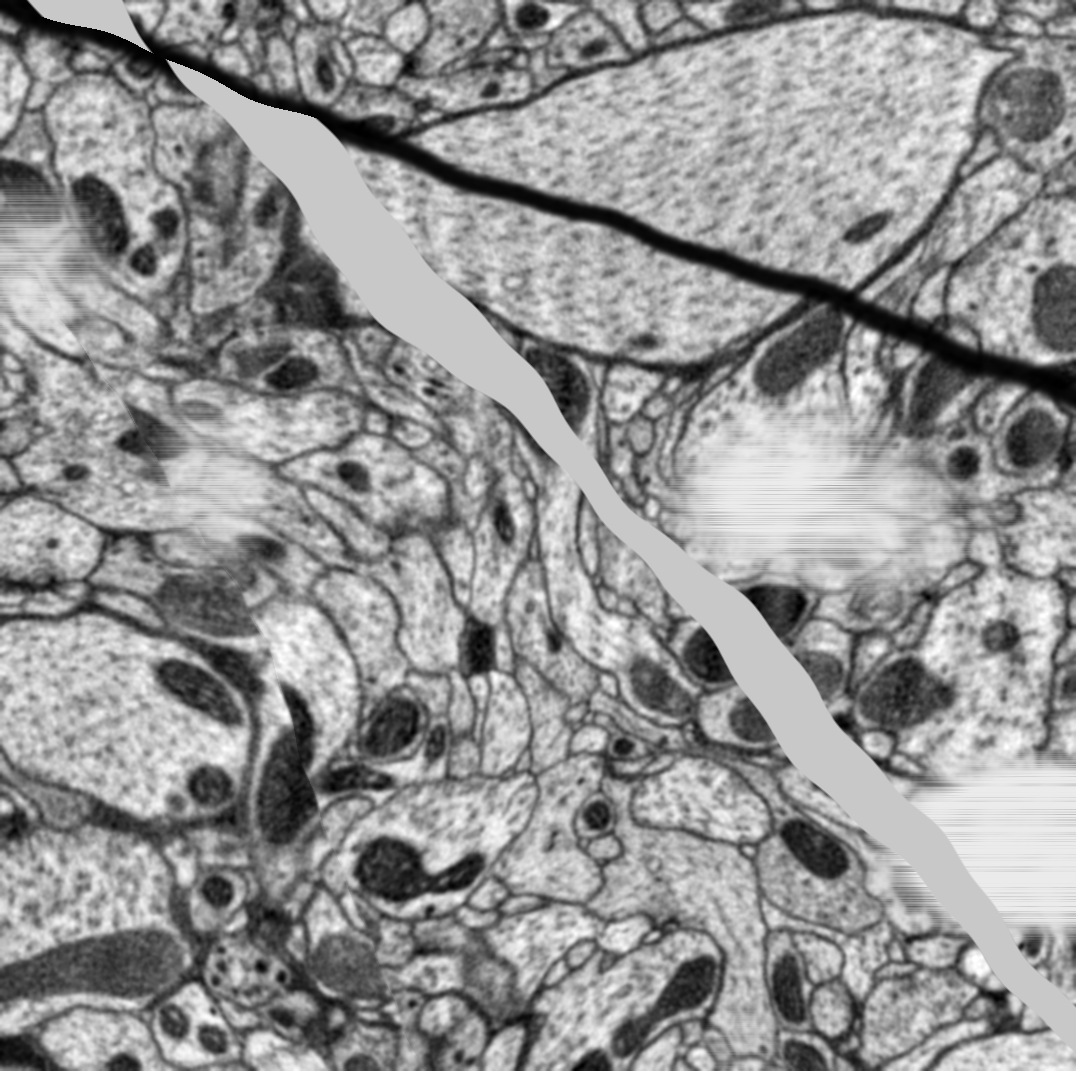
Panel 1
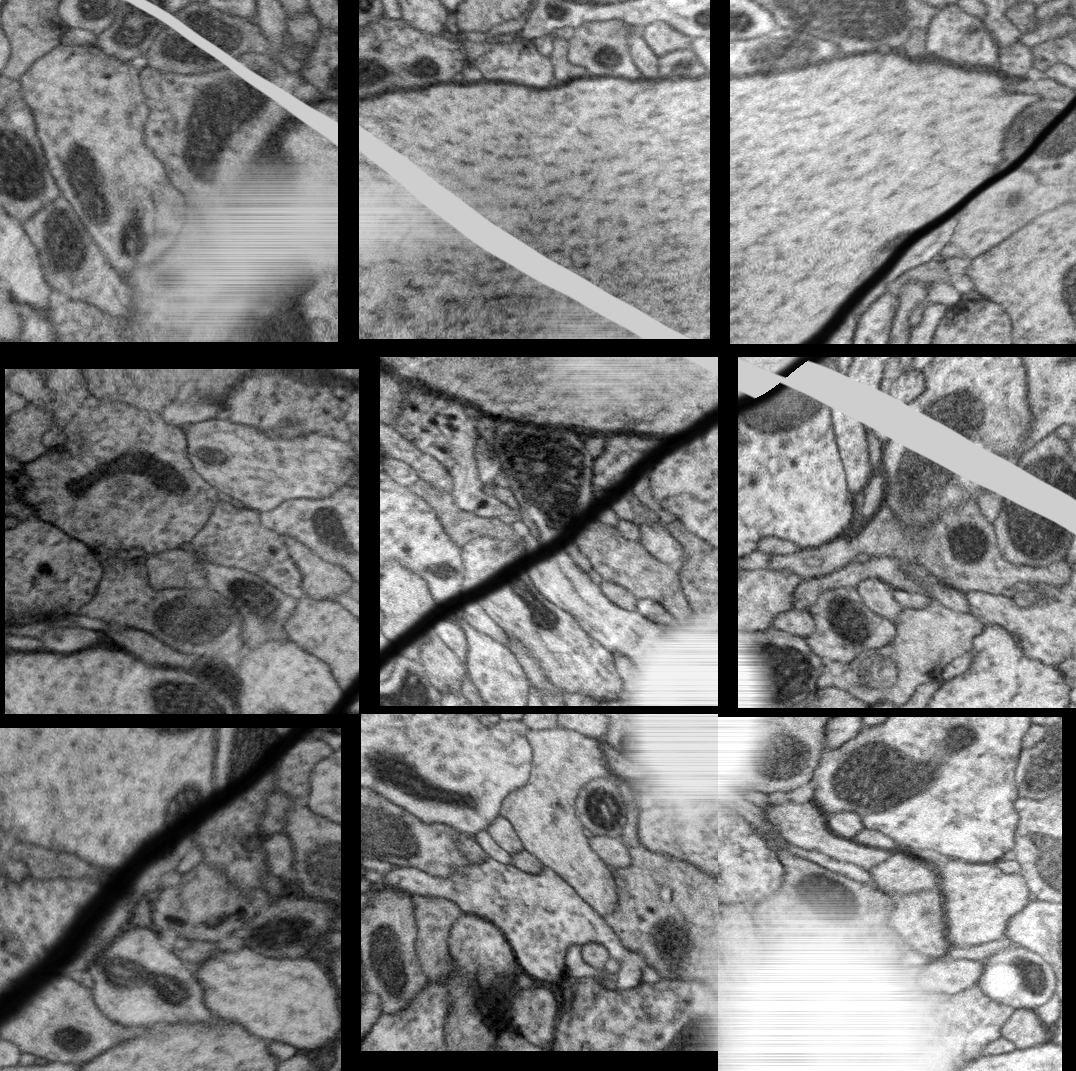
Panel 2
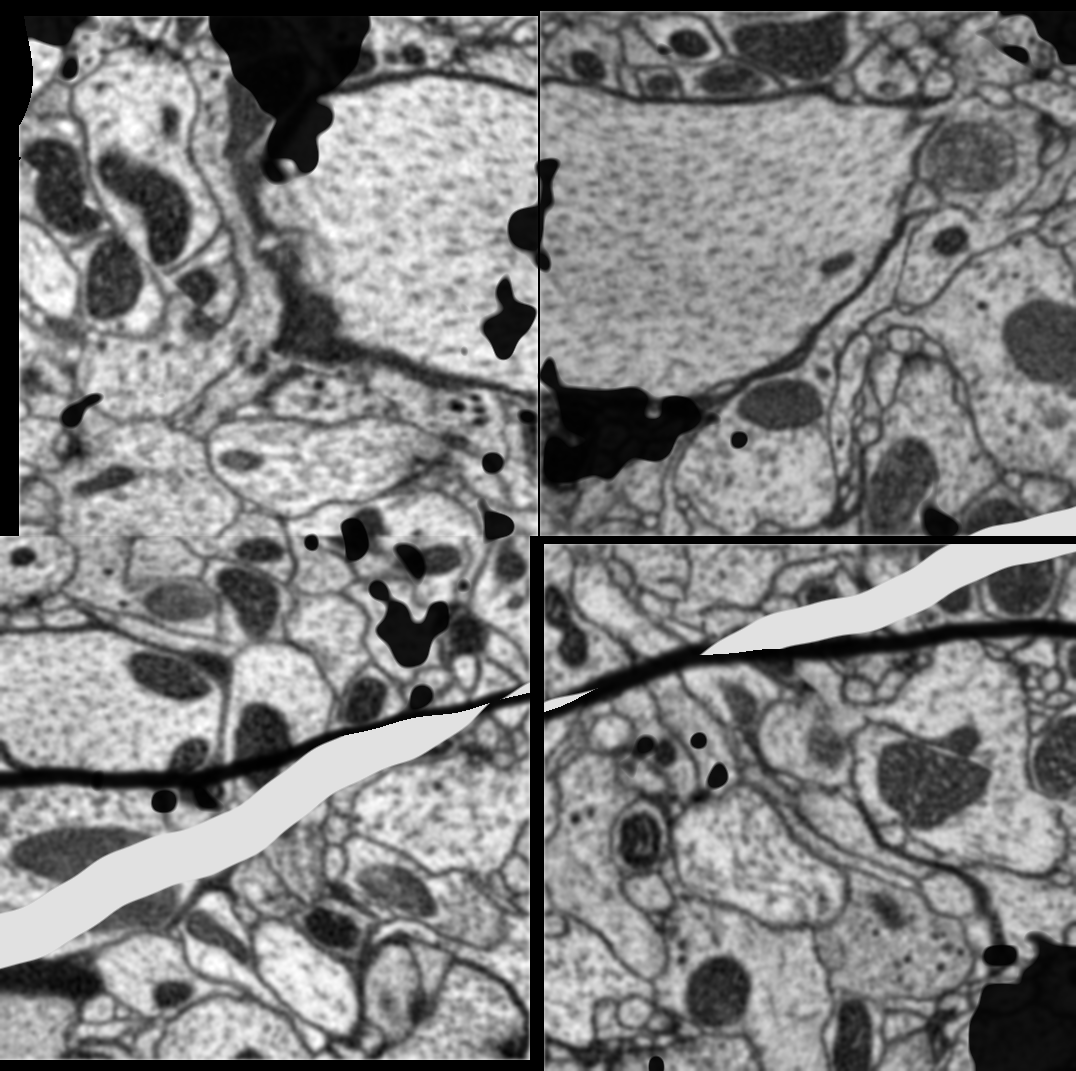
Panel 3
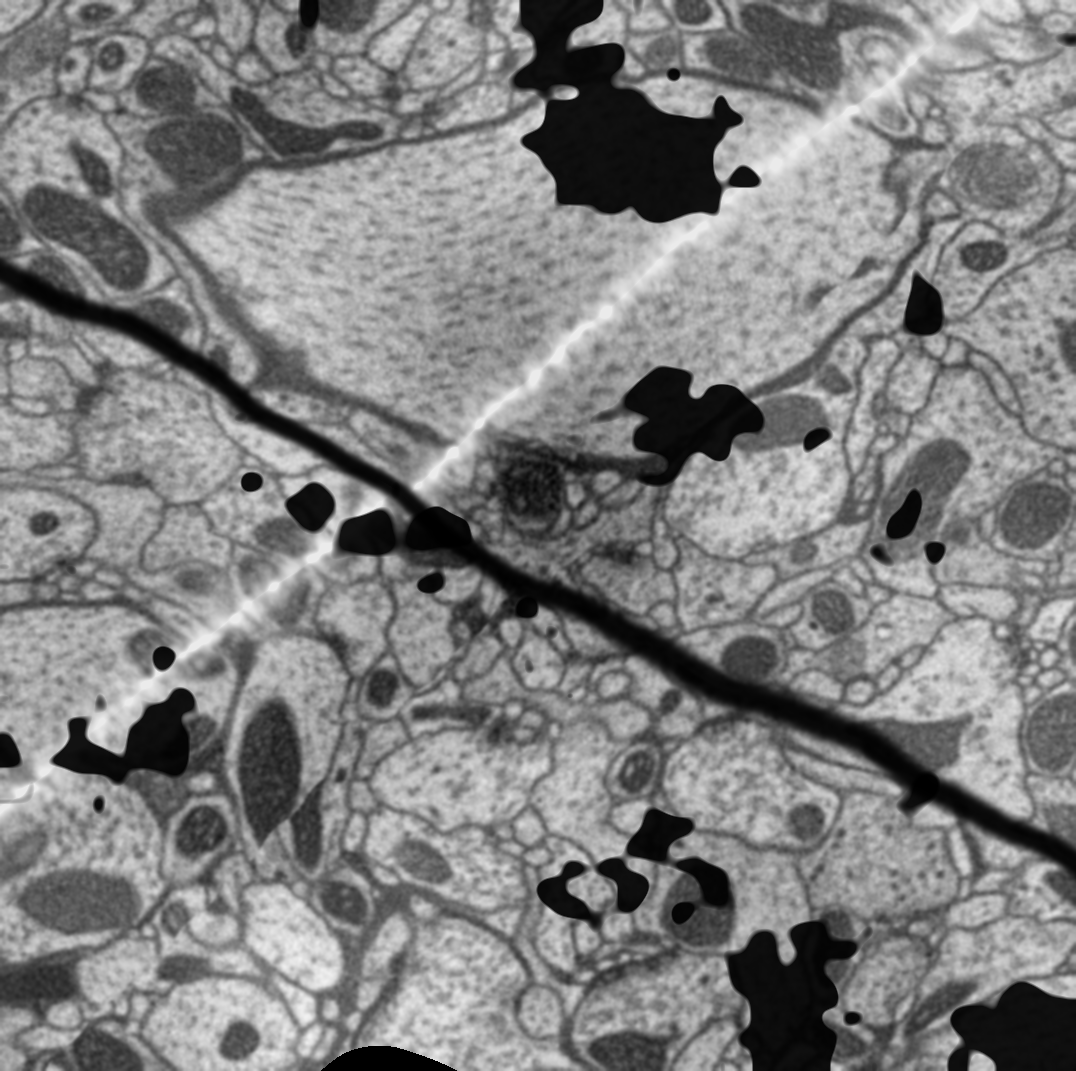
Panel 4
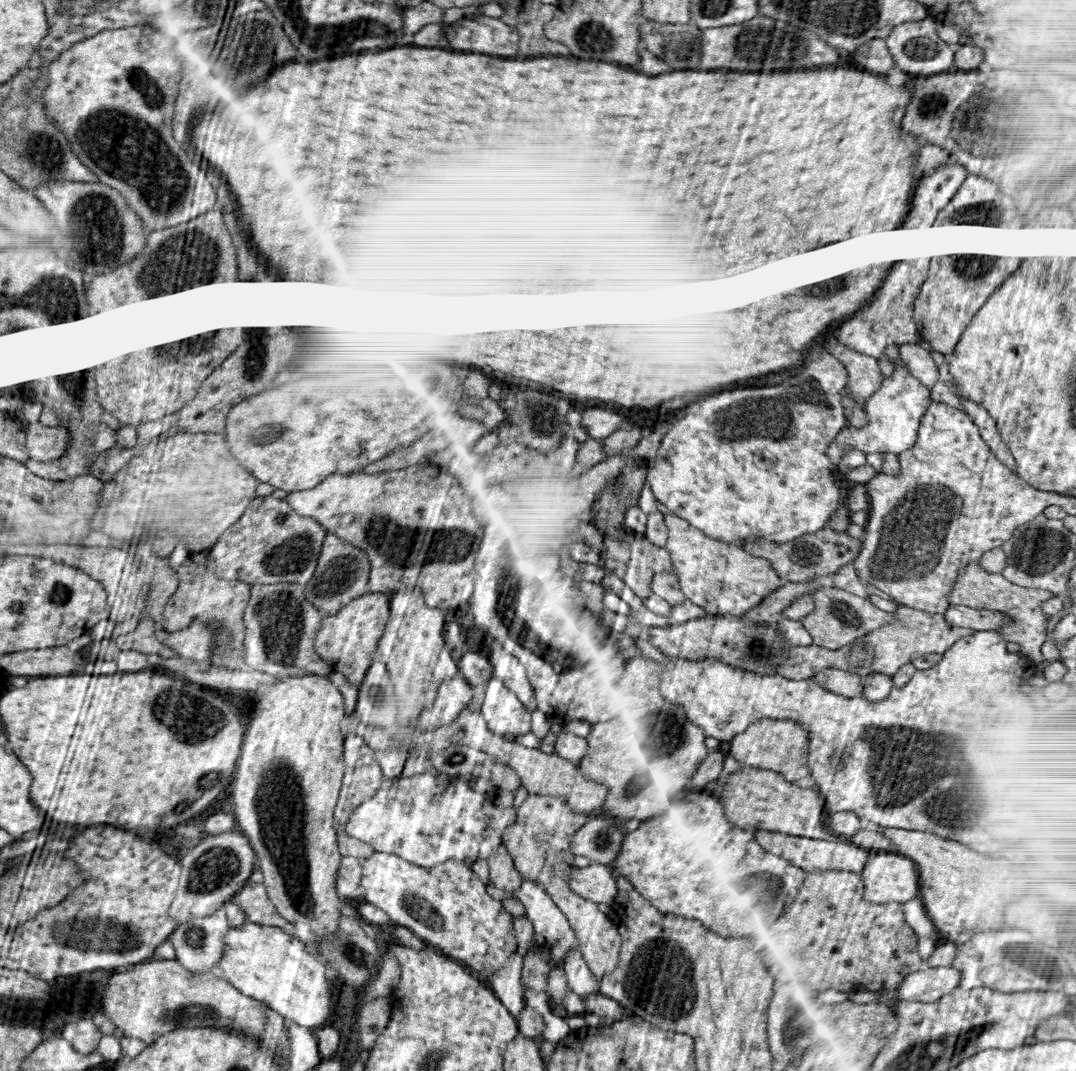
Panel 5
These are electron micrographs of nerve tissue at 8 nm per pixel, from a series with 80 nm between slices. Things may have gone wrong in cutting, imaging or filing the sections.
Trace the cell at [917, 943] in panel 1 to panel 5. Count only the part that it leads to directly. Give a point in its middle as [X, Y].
[925, 985]

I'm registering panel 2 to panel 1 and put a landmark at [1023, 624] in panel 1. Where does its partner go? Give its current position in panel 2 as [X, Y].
[989, 722]

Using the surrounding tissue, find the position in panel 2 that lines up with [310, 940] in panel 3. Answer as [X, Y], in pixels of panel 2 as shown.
[267, 953]

